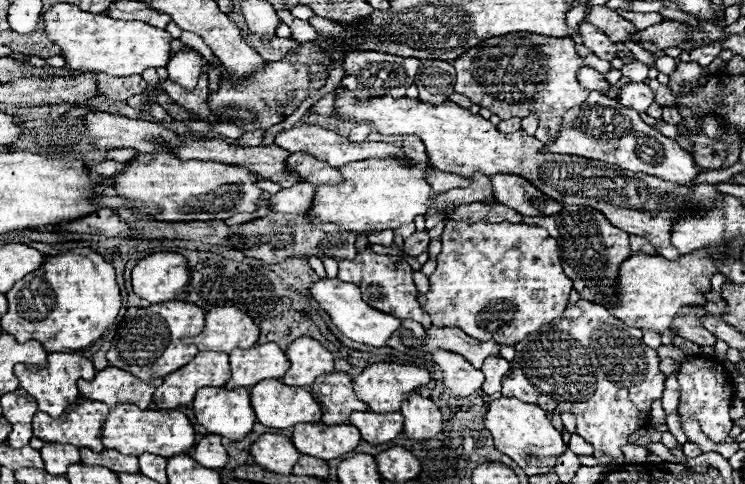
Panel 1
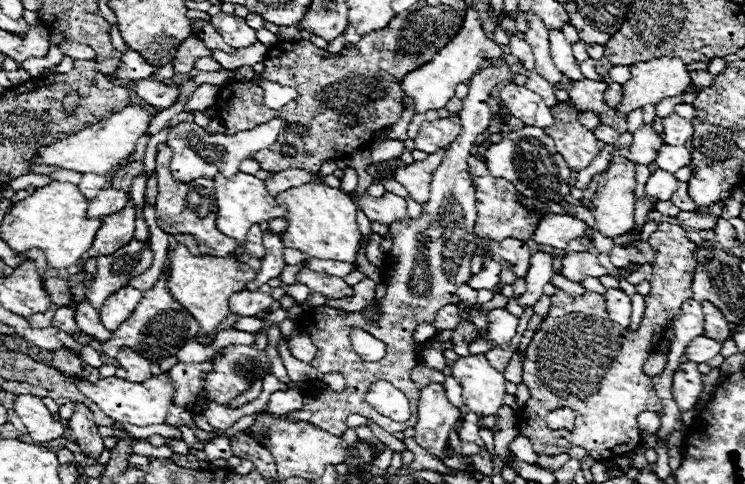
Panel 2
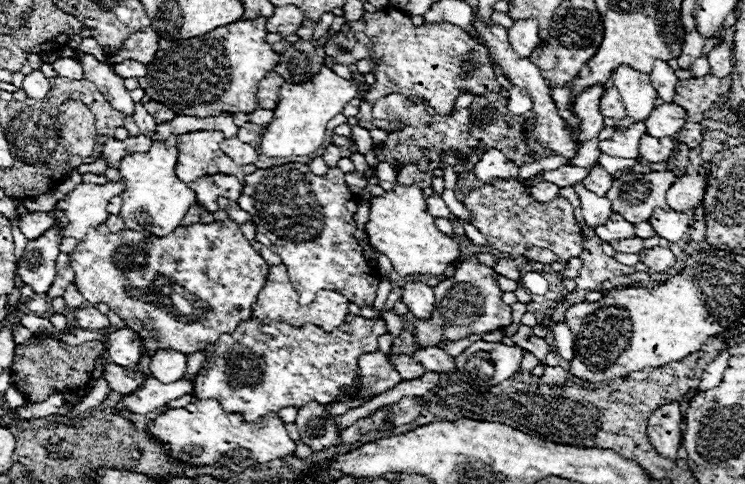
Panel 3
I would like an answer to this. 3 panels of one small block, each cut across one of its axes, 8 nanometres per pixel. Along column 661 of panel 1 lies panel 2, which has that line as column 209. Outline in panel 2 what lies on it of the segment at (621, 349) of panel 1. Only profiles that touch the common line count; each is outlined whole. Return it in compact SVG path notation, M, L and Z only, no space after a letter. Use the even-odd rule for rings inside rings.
M234 344L234 346L226 346L226 348L218 348L218 352L212 358L212 370L204 376L204 388L202 394L206 394L208 398L212 398L214 402L228 406L230 400L238 398L242 392L250 390L250 386L260 378L266 376L266 370L270 366L268 354L266 350L258 350L254 344L250 346L242 346L242 344Z

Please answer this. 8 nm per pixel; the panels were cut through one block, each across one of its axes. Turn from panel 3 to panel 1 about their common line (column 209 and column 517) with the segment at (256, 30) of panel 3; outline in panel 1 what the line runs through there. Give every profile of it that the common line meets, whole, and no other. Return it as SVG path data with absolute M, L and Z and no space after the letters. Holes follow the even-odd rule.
M504 34L504 38L488 38L488 42L480 42L480 46L474 46L452 64L456 68L454 90L458 94L470 98L472 104L488 108L502 120L512 116L524 118L528 114L538 114L540 130L546 130L546 140L552 140L552 136L558 134L564 112L580 106L590 94L590 90L578 82L578 70L586 66L584 56L576 52L574 42L568 38L544 38L540 34Z

